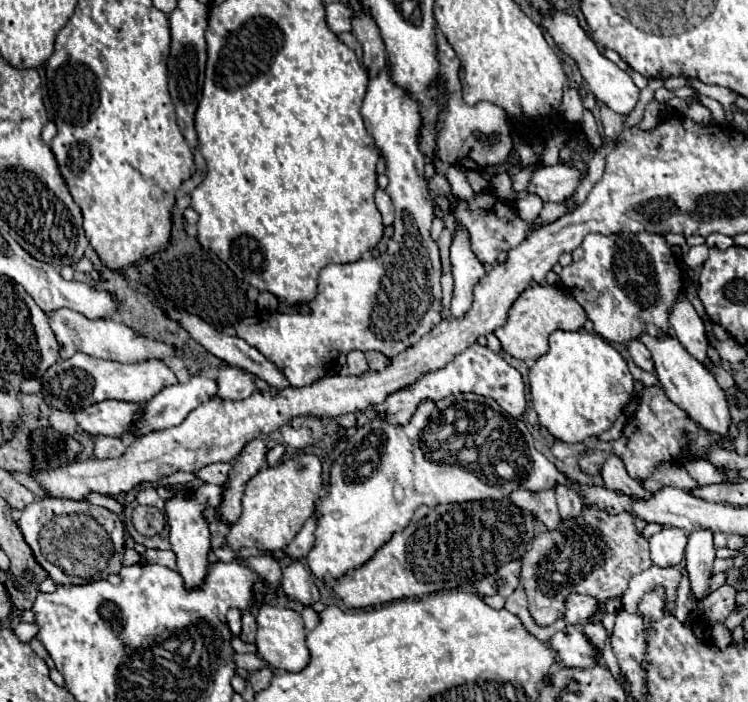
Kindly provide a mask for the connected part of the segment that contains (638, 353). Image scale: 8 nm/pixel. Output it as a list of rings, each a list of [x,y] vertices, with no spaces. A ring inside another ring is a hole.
[[[639,340],[629,342],[627,352],[629,352],[631,360],[633,360],[633,362],[635,362],[635,364],[637,364],[641,370],[653,372],[653,360],[651,360],[651,352],[647,350],[647,346],[643,346],[643,342],[639,342]]]

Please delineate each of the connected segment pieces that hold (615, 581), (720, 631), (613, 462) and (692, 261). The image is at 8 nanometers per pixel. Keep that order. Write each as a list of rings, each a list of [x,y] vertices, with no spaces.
[[[583,508],[583,512],[573,518],[573,520],[561,520],[557,530],[553,532],[543,532],[539,538],[535,538],[523,556],[523,568],[521,568],[521,584],[525,588],[527,600],[529,600],[529,612],[533,620],[539,626],[551,626],[557,618],[565,616],[565,606],[563,600],[569,592],[579,592],[579,594],[589,594],[597,598],[599,602],[605,602],[611,596],[623,596],[627,590],[627,582],[631,576],[647,570],[653,566],[651,556],[649,556],[649,544],[647,540],[635,532],[633,516],[623,512],[617,516],[605,514],[597,508]]]
[[[717,622],[717,624],[713,624],[711,640],[713,640],[713,644],[715,644],[715,646],[725,648],[725,646],[731,642],[731,630],[729,630],[723,622]]]
[[[617,454],[607,456],[607,460],[603,464],[603,470],[601,470],[601,476],[603,476],[605,486],[611,488],[611,490],[621,490],[621,492],[625,492],[629,496],[649,496],[651,494],[651,492],[643,490],[639,486],[639,482],[633,480],[627,474],[627,470],[623,466],[623,460]]]
[[[703,244],[703,246],[693,246],[691,250],[689,250],[689,254],[683,258],[683,262],[687,264],[687,268],[691,268],[691,270],[697,270],[705,260],[707,260],[707,256],[709,256],[709,248]]]

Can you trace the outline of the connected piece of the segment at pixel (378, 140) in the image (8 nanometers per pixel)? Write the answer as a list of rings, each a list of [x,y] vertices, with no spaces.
[[[387,64],[377,76],[369,78],[367,96],[361,108],[365,128],[373,136],[375,146],[381,150],[381,156],[387,160],[387,194],[395,204],[395,234],[389,240],[387,252],[377,258],[361,258],[351,264],[329,264],[319,274],[319,294],[313,302],[307,304],[305,312],[257,312],[251,318],[245,318],[237,326],[237,336],[247,344],[257,348],[267,360],[271,360],[291,382],[291,386],[307,386],[315,378],[323,378],[329,372],[331,360],[337,360],[339,354],[349,354],[351,350],[367,352],[374,350],[385,354],[389,360],[399,356],[403,350],[411,348],[423,334],[427,334],[441,320],[441,258],[439,248],[431,238],[431,220],[433,220],[433,202],[427,190],[423,174],[423,152],[419,146],[421,134],[421,112],[419,104],[411,94],[397,86],[391,78],[391,66]]]

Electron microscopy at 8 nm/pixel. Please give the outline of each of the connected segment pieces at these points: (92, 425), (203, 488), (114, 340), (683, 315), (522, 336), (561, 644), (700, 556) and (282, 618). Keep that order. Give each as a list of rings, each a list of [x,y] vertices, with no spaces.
[[[103,400],[85,410],[73,412],[77,424],[91,436],[123,436],[139,416],[139,406],[121,400]]]
[[[201,484],[193,490],[177,490],[177,496],[173,500],[165,502],[167,516],[169,516],[169,542],[171,550],[177,556],[177,570],[187,586],[187,590],[195,590],[195,586],[203,586],[209,570],[209,524],[203,520],[201,512],[207,506],[219,506],[221,504],[223,488],[215,484]]]
[[[59,308],[55,312],[47,312],[49,316],[49,324],[51,330],[57,336],[57,342],[61,342],[61,358],[71,358],[75,352],[85,352],[89,356],[95,358],[105,358],[105,360],[119,360],[119,362],[141,362],[141,360],[149,360],[149,358],[159,358],[163,362],[167,362],[171,356],[175,356],[175,348],[173,346],[165,346],[161,342],[137,336],[131,328],[127,328],[121,320],[115,318],[97,318],[91,320],[75,310],[67,310],[67,308]]]
[[[681,294],[679,300],[673,306],[671,312],[671,328],[673,334],[679,338],[679,342],[683,344],[683,348],[701,364],[707,364],[707,336],[705,336],[705,328],[703,322],[699,318],[699,314],[695,312],[695,308],[691,306],[691,302]]]
[[[531,286],[527,288],[517,302],[511,306],[509,320],[505,326],[495,330],[495,336],[501,340],[501,346],[507,354],[519,360],[541,358],[547,352],[547,338],[555,330],[581,330],[587,320],[587,312],[575,298],[557,286]]]
[[[565,626],[547,642],[557,654],[559,664],[567,668],[591,668],[597,664],[597,658],[591,650],[589,640],[575,626]]]
[[[693,530],[689,534],[689,544],[685,552],[685,568],[691,580],[691,596],[701,600],[707,596],[707,584],[711,578],[711,568],[715,560],[713,532],[711,530]]]
[[[263,604],[255,612],[255,620],[257,620],[255,646],[265,662],[269,662],[277,670],[287,670],[287,672],[299,672],[307,666],[309,650],[305,646],[305,626],[299,612],[285,606]]]

